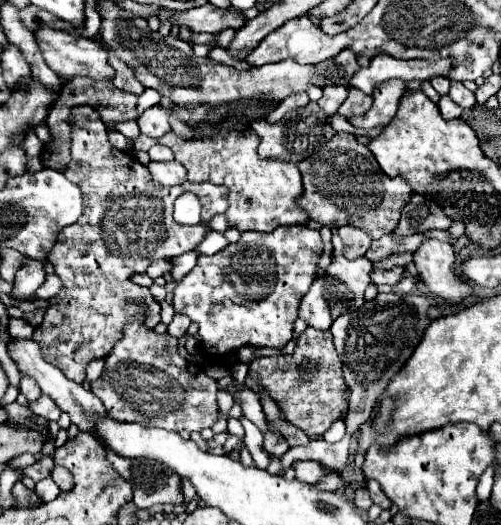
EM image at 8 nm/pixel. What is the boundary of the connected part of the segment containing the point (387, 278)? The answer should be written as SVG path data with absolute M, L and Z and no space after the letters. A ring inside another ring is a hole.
M374 267L374 271L370 273L370 279L376 285L380 285L380 283L396 285L402 277L404 277L404 267L392 267L392 269L378 269L378 267Z

